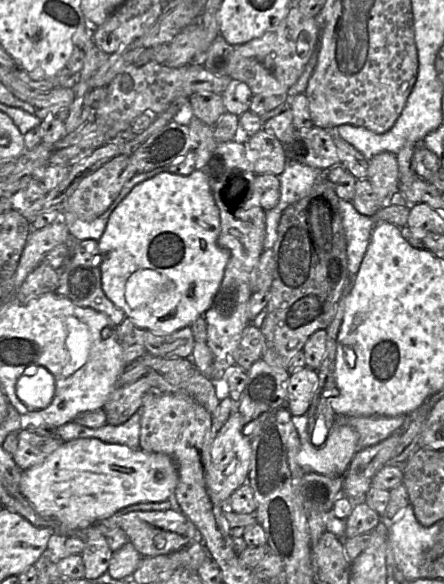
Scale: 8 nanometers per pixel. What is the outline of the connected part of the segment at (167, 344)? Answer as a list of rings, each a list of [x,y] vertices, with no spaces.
[[[190,327],[165,335],[144,330],[143,335],[146,352],[157,357],[190,358],[195,344]]]

